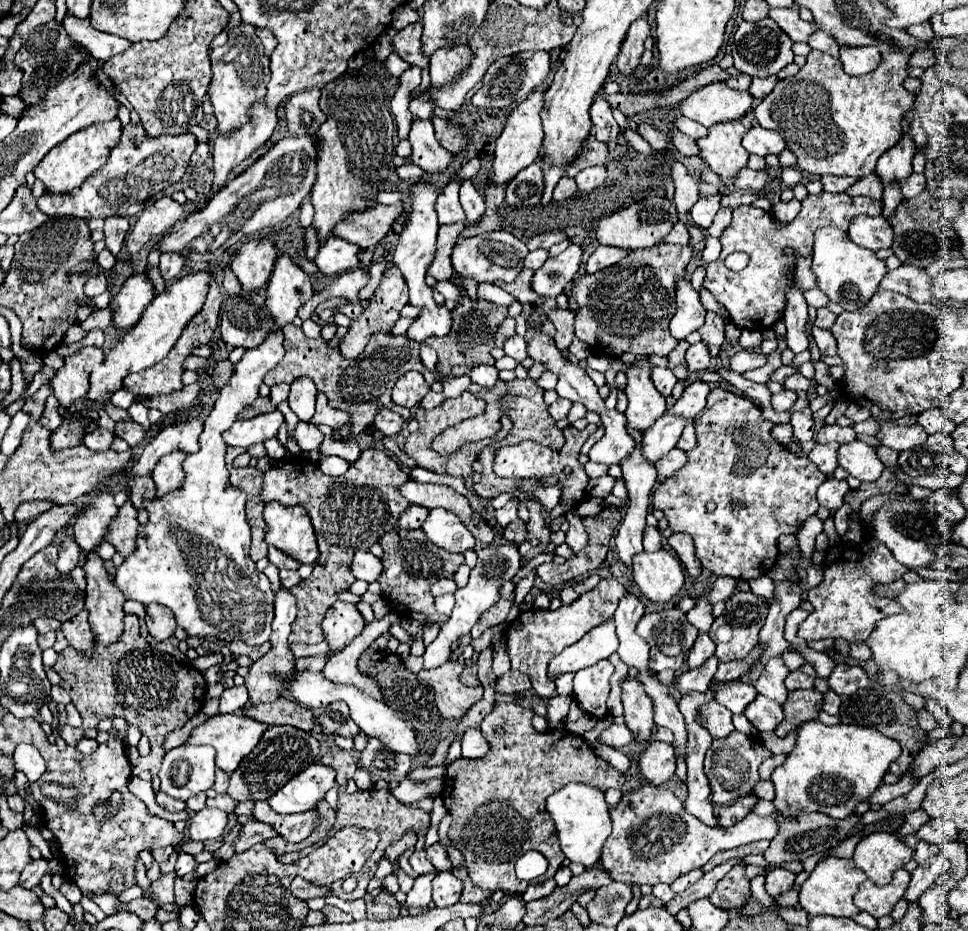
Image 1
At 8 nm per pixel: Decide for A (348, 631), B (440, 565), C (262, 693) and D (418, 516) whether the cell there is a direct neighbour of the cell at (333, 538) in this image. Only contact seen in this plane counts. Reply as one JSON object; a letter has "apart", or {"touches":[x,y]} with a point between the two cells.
{"A":{"touches":[324,618]},"B":{"touches":[386,532]},"C":{"touches":[295,617]},"D":{"touches":[400,514]}}

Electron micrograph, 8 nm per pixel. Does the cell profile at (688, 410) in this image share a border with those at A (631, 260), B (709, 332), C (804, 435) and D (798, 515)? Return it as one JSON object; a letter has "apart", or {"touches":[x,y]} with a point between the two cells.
{"A":"apart","B":"apart","C":"apart","D":{"touches":[703,407]}}

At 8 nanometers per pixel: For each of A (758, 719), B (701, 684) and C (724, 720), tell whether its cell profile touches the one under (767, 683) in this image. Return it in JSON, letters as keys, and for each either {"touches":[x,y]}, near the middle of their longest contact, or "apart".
{"A":{"touches":[770,699]},"B":"apart","C":"apart"}

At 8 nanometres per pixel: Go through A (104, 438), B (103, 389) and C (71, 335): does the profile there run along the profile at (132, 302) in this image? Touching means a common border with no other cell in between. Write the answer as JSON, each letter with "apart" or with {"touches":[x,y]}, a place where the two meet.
{"A":"apart","B":{"touches":[140,318]},"C":"apart"}

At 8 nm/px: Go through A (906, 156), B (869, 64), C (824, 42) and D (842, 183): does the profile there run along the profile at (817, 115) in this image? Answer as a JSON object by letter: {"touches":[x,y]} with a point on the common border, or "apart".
{"A":{"touches":[887,151]},"B":{"touches":[859,75]},"C":{"touches":[825,53]},"D":{"touches":[838,175]}}

